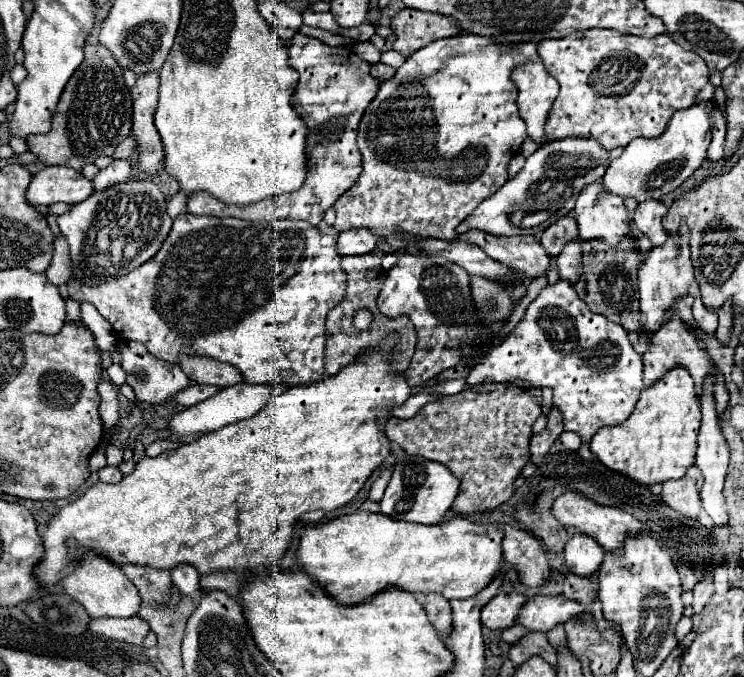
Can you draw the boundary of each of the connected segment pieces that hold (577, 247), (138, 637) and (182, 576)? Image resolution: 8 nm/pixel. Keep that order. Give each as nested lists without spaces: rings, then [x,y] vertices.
[[[581,241],[567,243],[563,253],[557,257],[557,273],[559,273],[559,279],[567,279],[571,285],[579,281],[579,275],[583,273]]]
[[[129,617],[129,619],[93,619],[91,631],[97,635],[105,635],[109,639],[141,645],[141,641],[151,631],[147,623],[141,617]]]
[[[179,565],[177,569],[173,569],[171,581],[183,595],[193,595],[201,589],[199,587],[199,573],[191,565]]]

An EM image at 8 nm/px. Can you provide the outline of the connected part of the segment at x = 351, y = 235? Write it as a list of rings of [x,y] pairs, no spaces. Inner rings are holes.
[[[367,229],[343,231],[337,239],[339,255],[367,255],[375,249],[377,237]]]

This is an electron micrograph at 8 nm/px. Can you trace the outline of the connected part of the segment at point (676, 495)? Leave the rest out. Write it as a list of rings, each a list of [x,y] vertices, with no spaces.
[[[683,477],[677,481],[663,483],[663,503],[679,511],[687,519],[699,519],[701,499],[699,499],[699,489],[695,485],[695,479]]]

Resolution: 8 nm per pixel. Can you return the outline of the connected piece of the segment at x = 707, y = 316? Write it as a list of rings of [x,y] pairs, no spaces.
[[[695,299],[693,303],[693,319],[697,323],[697,329],[703,333],[715,333],[717,329],[717,313],[709,311],[701,299]]]

